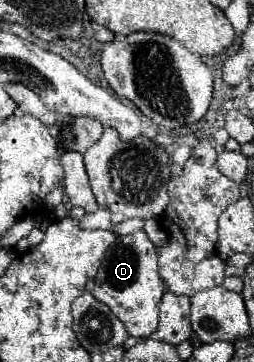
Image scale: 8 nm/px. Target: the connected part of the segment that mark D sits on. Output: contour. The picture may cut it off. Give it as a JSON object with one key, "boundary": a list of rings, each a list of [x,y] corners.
{"boundary":[[[137,230],[131,236],[115,238],[109,244],[109,248],[101,260],[101,268],[99,268],[97,276],[93,278],[93,282],[95,282],[93,298],[107,304],[111,308],[111,312],[123,324],[127,324],[125,330],[129,332],[129,336],[149,338],[157,330],[157,326],[159,326],[157,314],[159,314],[161,298],[165,296],[165,284],[161,282],[161,278],[157,274],[155,244],[145,236],[143,230]]]}

